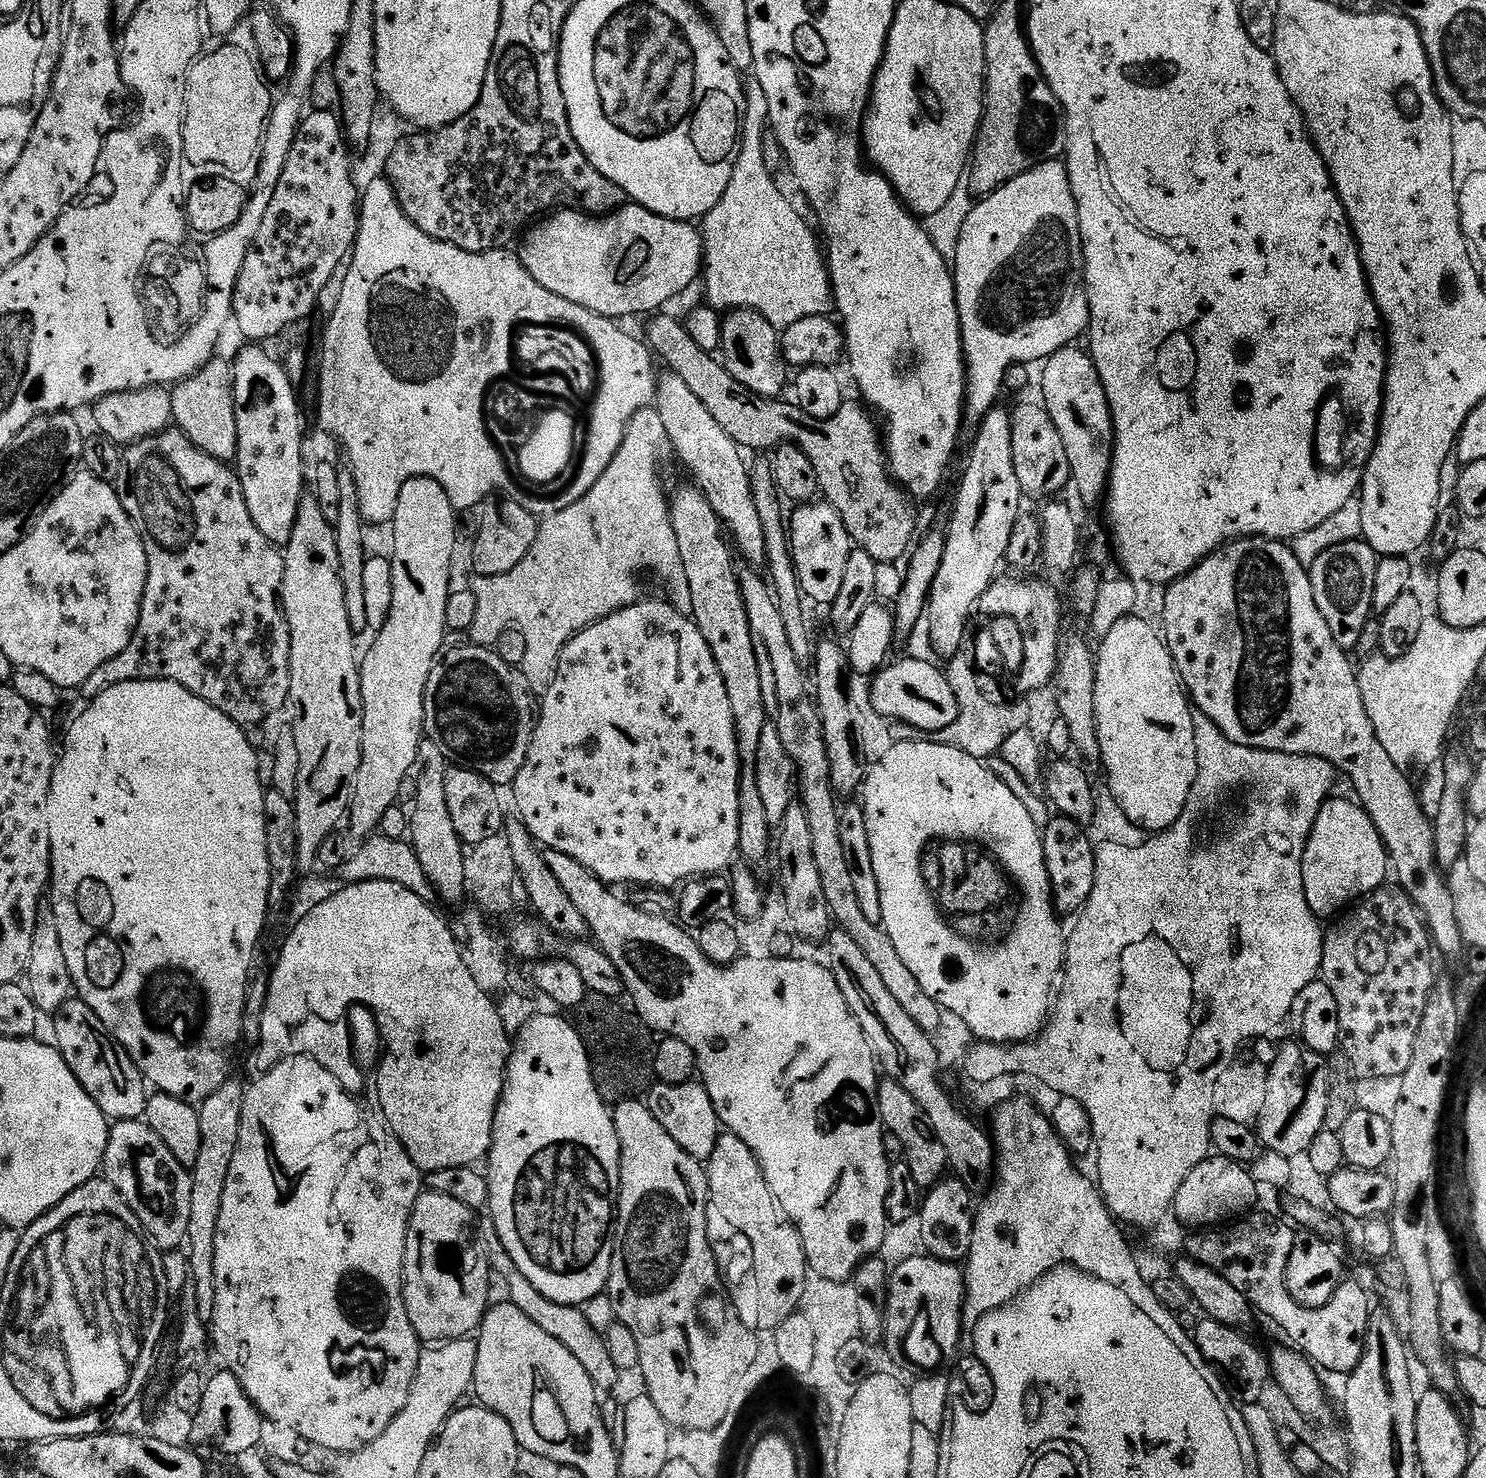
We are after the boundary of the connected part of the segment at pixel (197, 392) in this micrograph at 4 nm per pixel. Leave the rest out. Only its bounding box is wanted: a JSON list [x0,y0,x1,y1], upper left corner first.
[171,358,238,461]

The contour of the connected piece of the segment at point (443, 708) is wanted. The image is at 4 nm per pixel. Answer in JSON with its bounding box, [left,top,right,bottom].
[424,648,538,785]

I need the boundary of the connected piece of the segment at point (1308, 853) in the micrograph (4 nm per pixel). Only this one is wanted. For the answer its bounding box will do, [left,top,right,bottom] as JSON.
[1302,798,1390,918]

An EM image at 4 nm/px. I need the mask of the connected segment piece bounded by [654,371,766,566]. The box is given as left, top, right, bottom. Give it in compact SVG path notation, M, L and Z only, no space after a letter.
M665 371L659 377L654 407L658 414L662 414L675 459L680 459L692 471L692 476L696 479L693 480L695 487L703 492L714 514L718 514L720 523L730 533L735 551L740 551L752 563L749 565L763 565L766 541L752 493L750 468L748 464L744 465L745 453L740 445L734 442L734 438L730 438L730 434L726 434L726 430L722 430L722 426L718 426L718 422L714 422L710 410L702 406L695 394L690 394L690 386L686 386L678 374Z

